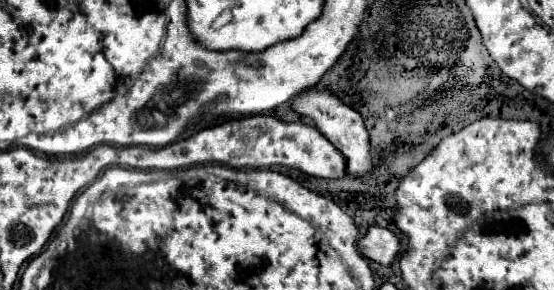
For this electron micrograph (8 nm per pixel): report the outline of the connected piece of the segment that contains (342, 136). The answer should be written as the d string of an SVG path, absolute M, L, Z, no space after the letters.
M306 89L304 93L296 95L294 97L294 109L308 117L316 129L328 137L328 141L346 157L346 167L348 167L348 173L352 177L360 177L360 179L366 179L368 175L372 175L374 171L374 165L372 165L372 153L370 153L370 137L368 137L368 131L364 127L364 121L360 117L358 111L346 107L344 103L340 103L334 95L330 93L324 93L324 91L318 91L318 89Z

